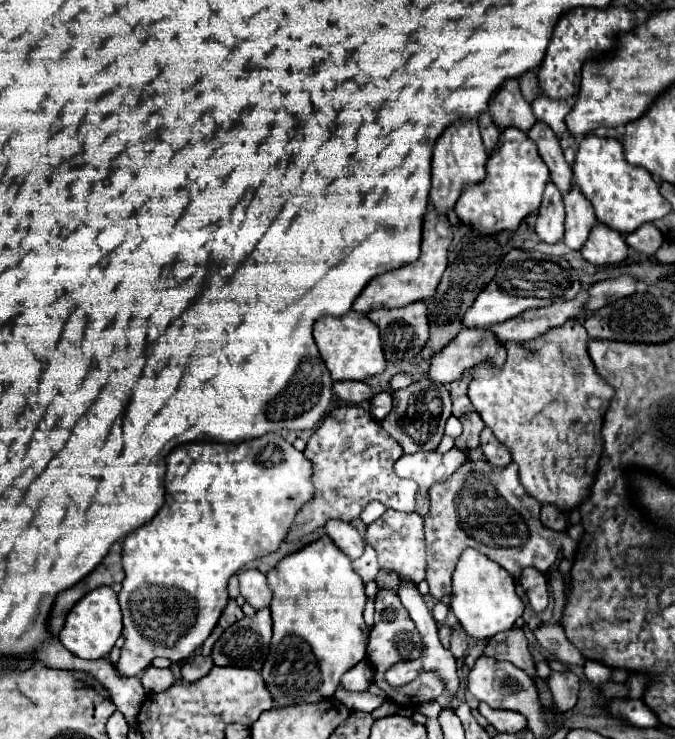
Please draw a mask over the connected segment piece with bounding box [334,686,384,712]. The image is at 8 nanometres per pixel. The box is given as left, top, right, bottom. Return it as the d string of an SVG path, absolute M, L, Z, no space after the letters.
M342 686L334 692L334 700L338 700L340 704L344 704L350 710L362 710L362 712L372 712L374 708L378 708L384 702L384 698L374 696L370 692L350 692Z

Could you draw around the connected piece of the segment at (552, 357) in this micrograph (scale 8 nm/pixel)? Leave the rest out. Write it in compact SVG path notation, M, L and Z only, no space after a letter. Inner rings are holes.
M568 320L562 326L550 328L542 336L534 338L532 344L504 342L504 348L508 358L502 366L496 366L492 360L484 360L472 370L468 398L484 424L510 450L526 492L540 504L554 504L562 510L570 510L588 496L592 486L592 474L598 468L602 454L602 418L614 390L598 376L588 354L586 328L578 320ZM576 424L584 424L584 432L578 434L574 430Z

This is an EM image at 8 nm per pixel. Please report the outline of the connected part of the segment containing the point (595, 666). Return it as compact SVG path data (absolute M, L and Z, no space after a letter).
M586 662L584 664L584 676L586 680L594 686L594 688L600 688L604 682L610 680L610 668L608 666L602 666L600 662Z

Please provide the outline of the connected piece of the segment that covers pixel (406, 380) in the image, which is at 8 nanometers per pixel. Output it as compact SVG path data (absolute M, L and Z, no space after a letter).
M398 372L396 376L392 376L392 380L390 380L390 392L394 392L394 390L398 390L398 388L406 388L408 384L412 382L412 376L410 374L404 374L404 372Z

